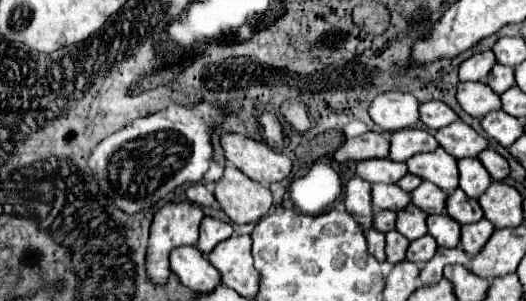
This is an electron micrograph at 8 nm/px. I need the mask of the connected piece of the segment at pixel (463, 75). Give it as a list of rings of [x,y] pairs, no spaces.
[[[492,51],[476,53],[470,59],[462,61],[458,67],[458,79],[460,81],[484,81],[488,77],[488,71],[492,69],[496,61],[492,59]]]

